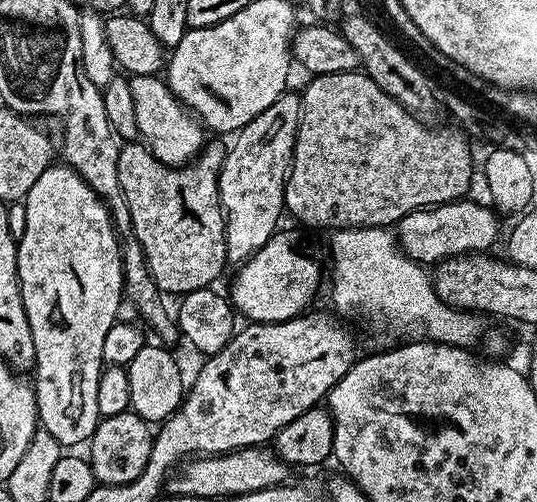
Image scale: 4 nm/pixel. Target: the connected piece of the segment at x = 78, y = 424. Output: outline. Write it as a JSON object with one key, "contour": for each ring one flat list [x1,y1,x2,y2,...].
{"contour":[[49,165,43,176,31,184,23,201,27,228,17,242,17,282,21,286,23,308,35,344,37,420,41,428,55,436,62,448,77,448,80,442,81,445,88,443,101,418,98,389,103,371,103,339,118,321,117,313,125,289,122,243,109,207,70,166]]}

